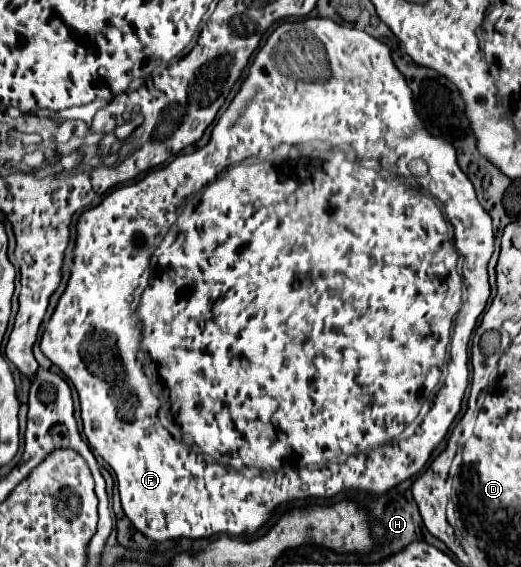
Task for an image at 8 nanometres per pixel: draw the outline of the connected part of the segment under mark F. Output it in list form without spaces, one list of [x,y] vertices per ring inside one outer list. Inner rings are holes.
[[[306,17],[306,19],[298,19],[298,21],[284,21],[284,23],[280,23],[280,25],[278,25],[278,27],[276,27],[276,29],[274,29],[274,31],[272,31],[272,33],[270,33],[270,37],[268,37],[268,39],[266,39],[266,43],[264,43],[264,47],[262,47],[262,49],[260,49],[260,51],[258,51],[258,53],[256,53],[256,57],[254,57],[254,63],[252,63],[252,67],[250,67],[250,71],[248,71],[248,77],[246,77],[246,79],[244,79],[244,83],[242,83],[242,87],[240,87],[240,91],[238,91],[238,93],[236,93],[236,97],[234,97],[234,99],[232,99],[232,103],[230,103],[230,107],[228,107],[228,109],[226,109],[226,111],[224,111],[224,113],[222,113],[222,117],[220,117],[220,119],[218,119],[218,123],[216,123],[216,125],[214,125],[214,129],[212,129],[212,135],[210,135],[210,141],[208,141],[208,143],[206,143],[206,145],[204,145],[204,147],[202,147],[202,149],[198,149],[198,151],[194,151],[194,153],[192,153],[192,155],[180,155],[180,157],[176,157],[176,159],[174,159],[174,161],[172,161],[172,163],[170,163],[170,165],[166,165],[166,167],[164,167],[164,169],[158,169],[158,171],[156,171],[156,173],[154,173],[154,171],[152,171],[152,173],[148,173],[148,175],[146,175],[146,177],[144,177],[144,178],[143,178],[143,179],[142,179],[142,181],[138,181],[138,182],[136,182],[136,183],[133,183],[133,184],[131,184],[131,185],[123,185],[123,186],[119,186],[119,187],[117,187],[117,188],[115,188],[115,189],[114,189],[114,191],[112,191],[112,193],[108,193],[108,195],[106,195],[106,197],[104,197],[104,199],[102,199],[102,203],[100,203],[100,205],[96,205],[96,207],[92,207],[92,209],[88,209],[88,211],[84,211],[84,213],[82,213],[82,215],[80,215],[80,219],[78,219],[78,225],[76,225],[76,231],[78,231],[78,237],[76,237],[76,249],[74,249],[74,265],[72,265],[72,273],[70,273],[70,281],[68,281],[68,287],[66,287],[66,291],[64,291],[64,295],[62,295],[62,297],[60,297],[60,303],[58,303],[58,307],[56,307],[56,311],[54,311],[54,317],[52,317],[52,319],[50,319],[50,321],[48,321],[48,323],[46,323],[46,325],[44,325],[44,333],[42,333],[42,341],[40,341],[40,349],[42,349],[42,353],[44,353],[44,355],[46,355],[46,357],[48,357],[48,359],[50,359],[50,361],[52,361],[52,363],[56,363],[56,365],[58,365],[58,367],[60,367],[60,369],[62,369],[62,373],[64,373],[64,375],[66,375],[66,377],[68,377],[68,379],[70,379],[70,381],[72,381],[72,385],[74,385],[74,387],[76,387],[76,391],[78,391],[78,395],[80,395],[80,403],[82,403],[82,421],[84,421],[84,435],[86,435],[86,439],[88,439],[88,443],[90,443],[90,447],[92,447],[92,449],[96,449],[96,453],[98,453],[98,455],[100,455],[100,457],[102,457],[102,459],[104,459],[104,461],[106,461],[106,463],[108,463],[108,465],[110,465],[110,467],[112,467],[112,469],[114,469],[114,473],[116,473],[116,479],[118,479],[118,487],[120,487],[120,499],[122,499],[122,507],[124,507],[124,513],[126,513],[126,515],[128,515],[128,517],[130,517],[130,521],[132,521],[132,523],[134,523],[134,527],[136,527],[136,529],[138,529],[138,531],[140,531],[140,533],[144,533],[144,535],[146,535],[146,537],[150,537],[150,539],[154,539],[154,541],[166,541],[166,539],[176,539],[176,537],[192,537],[192,539],[202,539],[202,537],[210,537],[210,535],[216,535],[216,533],[228,533],[228,535],[246,535],[246,533],[250,533],[250,535],[252,535],[252,533],[256,533],[256,531],[258,531],[258,527],[262,527],[262,525],[264,525],[264,523],[266,523],[266,521],[268,521],[268,519],[270,519],[270,513],[272,513],[272,511],[274,511],[274,507],[278,507],[278,505],[280,505],[280,503],[284,503],[284,501],[296,501],[296,499],[308,499],[308,497],[334,497],[334,495],[336,495],[336,493],[340,493],[340,491],[350,491],[350,489],[360,489],[360,491],[370,491],[370,493],[376,493],[376,495],[380,495],[380,493],[386,493],[386,491],[390,491],[390,489],[392,489],[392,487],[396,487],[396,485],[398,485],[398,483],[402,483],[402,481],[404,481],[404,479],[408,479],[408,477],[412,477],[412,475],[416,475],[416,473],[418,473],[418,471],[420,471],[420,469],[422,469],[422,467],[424,467],[424,465],[426,465],[426,463],[428,463],[428,459],[430,459],[430,455],[432,455],[432,451],[434,451],[434,447],[436,447],[436,445],[438,445],[438,443],[440,443],[440,441],[442,441],[442,439],[444,439],[444,435],[446,435],[446,431],[448,431],[448,427],[450,427],[450,425],[452,425],[452,421],[454,421],[454,417],[456,417],[456,413],[458,413],[458,411],[460,411],[460,403],[462,403],[462,397],[464,397],[464,391],[466,391],[466,385],[468,385],[468,383],[469,383],[469,374],[470,374],[470,371],[469,371],[469,368],[468,368],[468,363],[469,363],[469,358],[468,358],[468,343],[469,343],[469,340],[470,340],[470,335],[472,335],[472,331],[474,331],[474,325],[476,325],[476,319],[478,319],[478,315],[480,315],[480,313],[482,313],[482,311],[484,311],[484,307],[486,307],[486,303],[488,303],[488,297],[490,297],[490,283],[488,283],[488,261],[490,261],[490,257],[492,257],[492,253],[494,253],[494,231],[492,231],[492,219],[490,219],[490,215],[486,215],[486,211],[485,211],[485,210],[484,210],[484,209],[482,209],[482,205],[480,205],[480,203],[478,203],[478,199],[477,199],[477,196],[476,196],[476,191],[475,191],[475,188],[474,188],[474,185],[472,185],[472,181],[470,181],[470,179],[468,179],[468,177],[466,177],[466,175],[464,175],[464,173],[462,173],[462,169],[460,169],[460,167],[458,167],[458,163],[456,163],[456,151],[454,151],[454,147],[452,147],[452,145],[450,145],[450,143],[448,143],[448,147],[442,147],[442,145],[446,145],[446,141],[442,141],[442,139],[438,139],[438,137],[432,137],[432,135],[430,135],[430,133],[428,133],[428,131],[426,131],[426,129],[424,129],[424,127],[422,127],[422,121],[420,121],[420,119],[418,119],[418,115],[416,115],[416,111],[414,111],[414,101],[412,101],[412,91],[410,91],[410,87],[408,87],[408,83],[406,83],[406,79],[404,79],[404,77],[402,77],[402,73],[400,73],[400,71],[398,71],[398,69],[396,69],[396,65],[394,65],[394,61],[392,61],[392,57],[390,57],[390,49],[388,49],[388,47],[386,47],[386,45],[384,45],[384,43],[382,43],[382,41],[378,41],[378,39],[374,39],[374,37],[370,37],[370,35],[368,35],[368,33],[366,33],[366,31],[360,31],[360,29],[354,29],[354,27],[344,27],[344,25],[338,25],[338,23],[336,23],[336,21],[332,21],[332,19],[328,19],[328,17]],[[250,157],[258,157],[258,159],[260,159],[260,161],[256,161],[256,163],[250,163],[250,161],[246,161],[246,159],[250,159]],[[412,159],[424,159],[424,161],[426,161],[426,163],[428,163],[428,173],[426,173],[426,175],[424,175],[424,177],[414,177],[414,183],[416,183],[416,185],[418,185],[418,187],[422,187],[422,191],[426,191],[426,193],[430,193],[430,195],[432,195],[432,197],[430,197],[430,195],[424,195],[424,193],[420,193],[420,191],[416,191],[416,189],[412,189],[412,187],[408,187],[408,185],[400,185],[400,183],[396,183],[396,181],[386,181],[386,179],[392,179],[392,178],[389,178],[389,177],[390,177],[390,176],[394,176],[394,175],[393,175],[393,174],[391,174],[391,173],[396,173],[396,175],[410,175],[410,171],[408,171],[408,163],[410,163],[410,161],[412,161]],[[158,235],[164,235],[164,239],[162,239],[162,243],[160,243],[160,245],[158,245],[158,247],[156,247],[156,251],[154,251],[154,243],[158,243]],[[140,289],[144,289],[144,293],[142,293],[142,299],[140,299],[140,305],[138,305],[138,315],[140,315],[140,319],[142,319],[142,327],[140,327],[140,319],[138,319],[138,315],[136,315],[136,303],[138,303],[138,295],[136,295],[136,291],[140,291]],[[138,339],[142,339],[142,343],[140,343],[140,349],[142,349],[142,351],[144,351],[144,353],[146,353],[146,355],[148,355],[148,357],[150,357],[150,359],[152,359],[152,361],[162,361],[162,381],[164,381],[164,385],[166,385],[166,387],[168,387],[168,389],[170,389],[170,395],[172,395],[172,399],[174,399],[174,401],[176,401],[176,403],[178,403],[178,413],[180,413],[180,427],[182,427],[182,439],[184,439],[184,441],[188,441],[188,443],[196,443],[196,447],[198,447],[198,449],[200,449],[200,453],[198,453],[198,451],[186,451],[186,447],[178,447],[178,443],[182,443],[182,441],[178,441],[178,439],[174,439],[174,437],[172,437],[172,435],[170,435],[170,433],[169,433],[169,432],[168,432],[168,430],[166,430],[166,429],[165,429],[165,428],[164,428],[164,427],[163,427],[163,426],[162,426],[162,425],[161,425],[161,424],[160,424],[160,421],[158,421],[158,409],[160,409],[160,401],[158,401],[158,397],[156,397],[156,395],[154,395],[154,393],[152,393],[152,389],[150,389],[150,379],[148,379],[148,377],[146,377],[146,373],[144,373],[144,367],[142,367],[142,363],[140,363],[140,361],[138,361],[138,357],[136,357],[136,353],[138,353]],[[110,379],[112,379],[112,381],[114,381],[114,383],[116,383],[116,387],[114,387],[114,389],[110,389]],[[416,415],[424,415],[424,419],[422,419],[422,423],[420,423],[420,429],[418,429],[418,431],[416,431],[416,433],[414,433],[414,435],[412,435],[412,437],[410,437],[410,441],[402,441],[402,443],[394,443],[394,445],[388,445],[388,443],[390,443],[390,441],[394,441],[394,439],[398,439],[398,437],[400,437],[400,433],[402,433],[402,431],[404,431],[404,429],[406,429],[406,425],[408,425],[408,423],[410,423],[410,421],[414,421],[414,417],[416,417]],[[204,455],[212,455],[212,457],[214,457],[214,459],[216,459],[216,461],[218,461],[218,463],[220,463],[220,465],[214,465],[214,463],[208,463],[208,461],[206,461],[206,457],[204,457]],[[244,467],[254,467],[254,469],[258,469],[258,471],[260,471],[260,473],[258,473],[258,475],[254,475],[254,477],[246,477],[246,475],[242,475],[242,473],[240,473],[240,469],[244,469]]]

